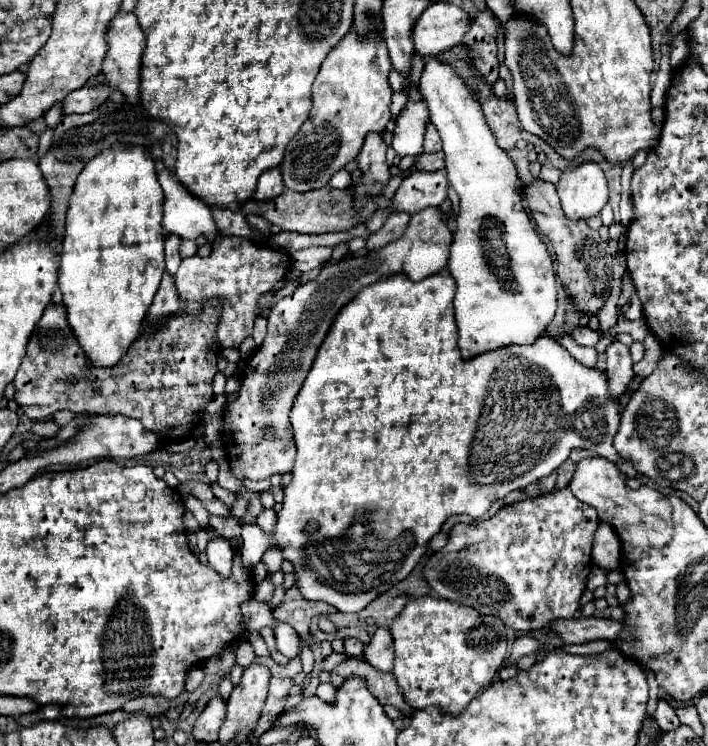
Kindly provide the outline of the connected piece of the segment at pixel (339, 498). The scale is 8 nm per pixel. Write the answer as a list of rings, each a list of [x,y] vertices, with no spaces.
[[[444,272],[428,276],[420,282],[412,282],[404,274],[396,274],[372,286],[366,286],[348,306],[340,310],[292,406],[290,424],[294,428],[294,442],[296,442],[298,454],[292,468],[292,480],[284,488],[284,502],[282,502],[282,510],[278,512],[278,524],[272,532],[260,530],[257,524],[242,526],[242,540],[244,540],[242,562],[246,566],[254,568],[261,561],[266,550],[278,548],[282,550],[284,560],[290,560],[294,564],[296,588],[300,590],[302,598],[332,604],[340,612],[360,612],[372,600],[376,600],[380,594],[384,594],[386,590],[402,582],[402,578],[406,578],[414,570],[414,566],[426,554],[430,540],[442,530],[442,524],[450,516],[468,514],[468,516],[480,518],[492,506],[492,502],[504,498],[512,490],[526,488],[530,482],[552,474],[570,456],[572,448],[592,450],[598,456],[612,460],[612,463],[618,466],[620,472],[627,477],[640,477],[630,462],[623,459],[612,446],[614,434],[620,426],[620,412],[618,412],[620,402],[614,402],[614,400],[610,402],[608,380],[604,372],[600,372],[598,368],[580,366],[580,362],[574,360],[560,346],[560,342],[548,336],[540,336],[530,346],[508,346],[508,348],[480,354],[472,360],[462,360],[458,348],[458,328],[454,320],[454,306],[452,306],[454,292],[456,292],[456,282],[454,278],[450,278],[450,274],[444,274]]]

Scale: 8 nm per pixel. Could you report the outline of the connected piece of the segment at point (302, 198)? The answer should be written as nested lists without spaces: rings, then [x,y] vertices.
[[[320,188],[320,190],[310,190],[310,192],[294,192],[294,190],[284,190],[276,200],[258,204],[254,200],[248,200],[242,206],[242,214],[262,214],[268,218],[272,224],[280,226],[282,230],[290,232],[300,232],[300,234],[324,234],[324,232],[342,232],[350,230],[356,224],[352,222],[354,208],[352,208],[352,198],[348,190],[336,190],[336,188]]]

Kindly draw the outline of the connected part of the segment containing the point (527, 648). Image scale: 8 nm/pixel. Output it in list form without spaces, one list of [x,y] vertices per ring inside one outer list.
[[[520,636],[520,638],[512,644],[512,654],[510,654],[510,658],[508,658],[506,664],[518,662],[522,656],[528,656],[528,654],[536,652],[536,650],[538,650],[538,644],[540,644],[540,642],[538,642],[536,638],[532,638],[532,636]]]

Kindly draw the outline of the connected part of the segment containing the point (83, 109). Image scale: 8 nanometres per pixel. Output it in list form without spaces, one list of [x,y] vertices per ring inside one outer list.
[[[104,74],[90,78],[86,86],[70,92],[64,100],[62,100],[62,112],[64,114],[86,114],[98,106],[102,106],[102,102],[108,100],[110,94],[110,86],[104,78]]]

